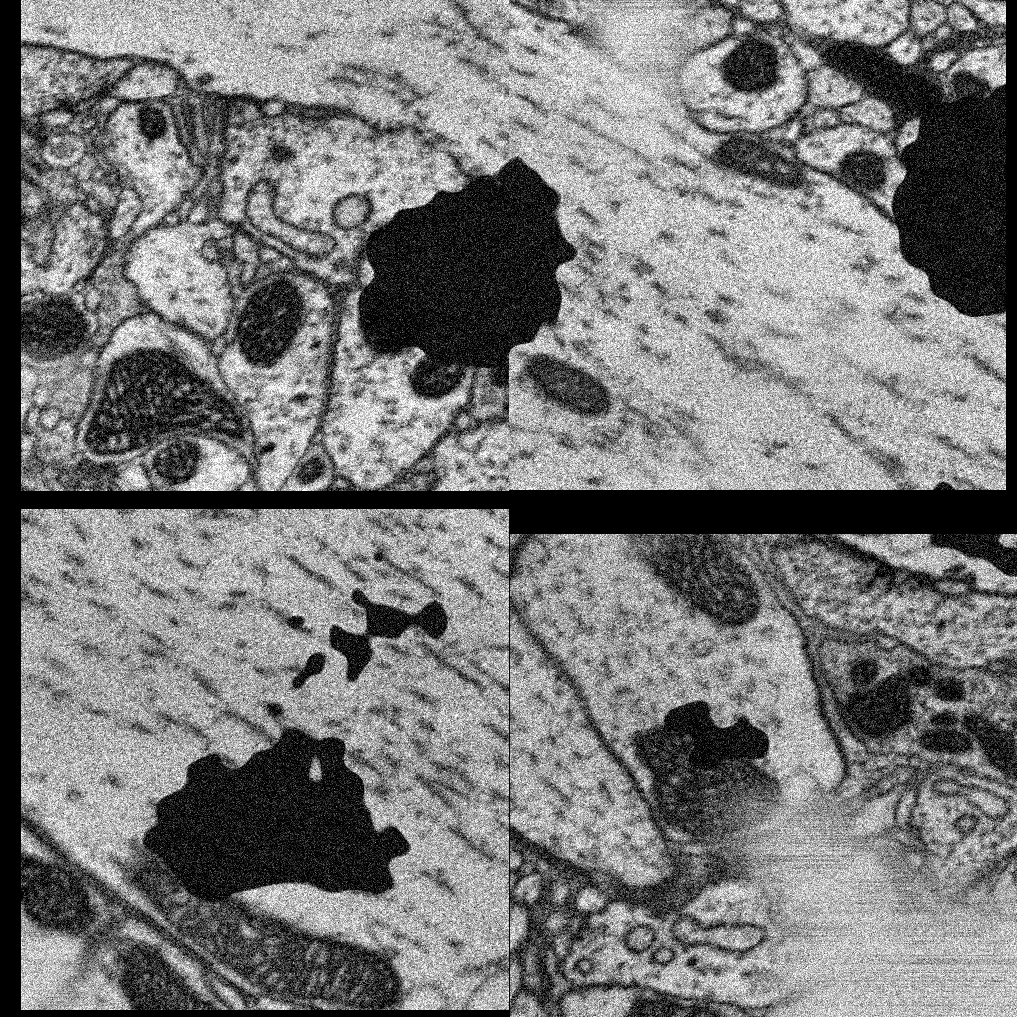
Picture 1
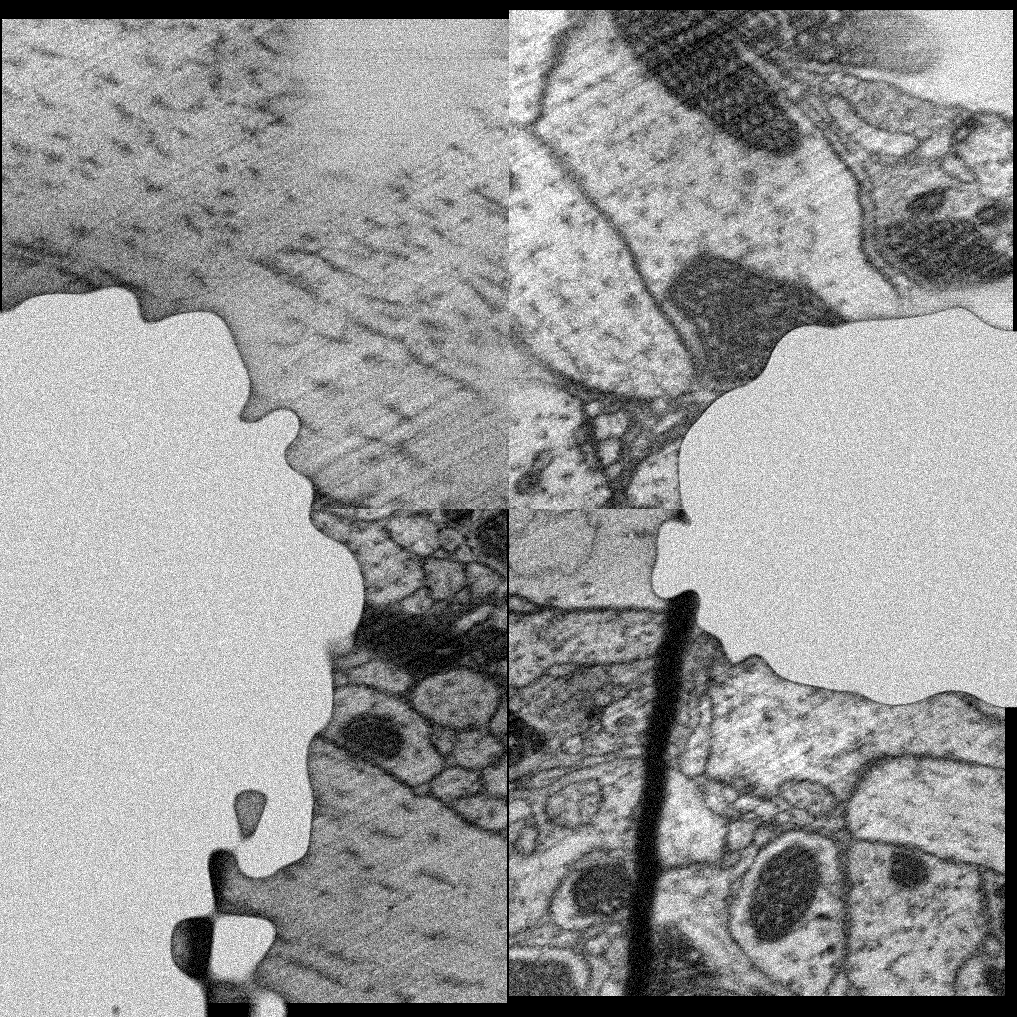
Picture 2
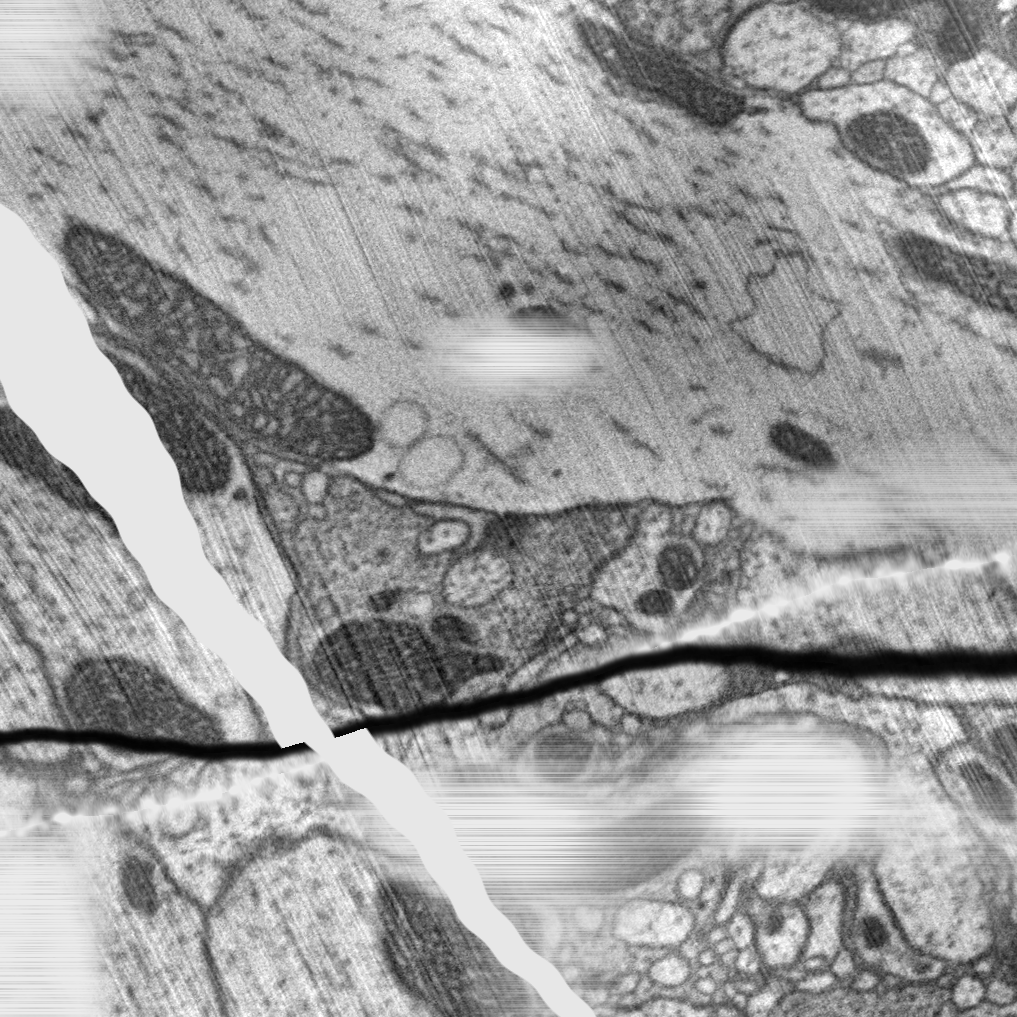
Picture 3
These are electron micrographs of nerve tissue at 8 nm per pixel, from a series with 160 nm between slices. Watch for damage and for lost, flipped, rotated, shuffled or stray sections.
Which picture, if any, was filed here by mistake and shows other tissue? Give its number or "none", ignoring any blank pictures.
none

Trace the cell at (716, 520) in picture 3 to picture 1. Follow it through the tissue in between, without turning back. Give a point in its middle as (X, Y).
(147, 82)

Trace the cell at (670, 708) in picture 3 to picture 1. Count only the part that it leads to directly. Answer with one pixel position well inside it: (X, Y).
(175, 280)

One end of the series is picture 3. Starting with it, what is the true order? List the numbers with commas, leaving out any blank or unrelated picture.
3, 2, 1

